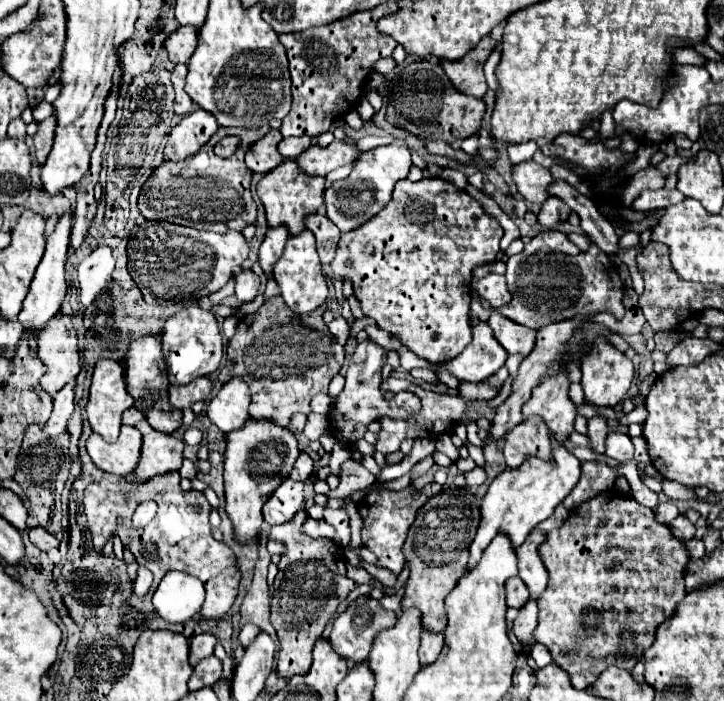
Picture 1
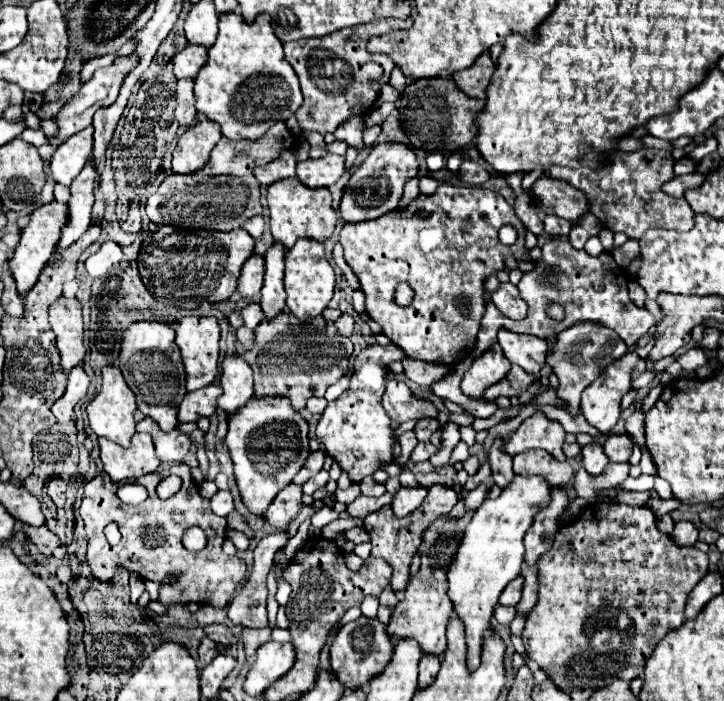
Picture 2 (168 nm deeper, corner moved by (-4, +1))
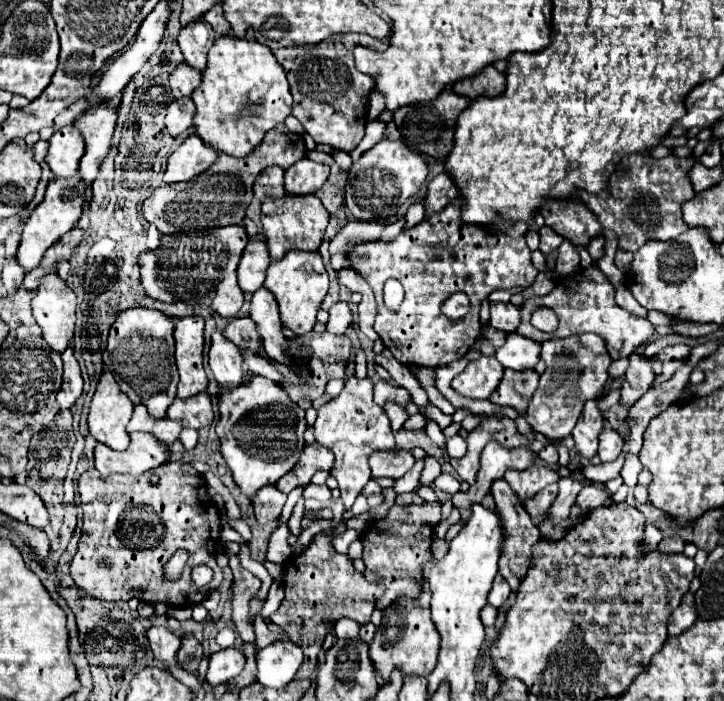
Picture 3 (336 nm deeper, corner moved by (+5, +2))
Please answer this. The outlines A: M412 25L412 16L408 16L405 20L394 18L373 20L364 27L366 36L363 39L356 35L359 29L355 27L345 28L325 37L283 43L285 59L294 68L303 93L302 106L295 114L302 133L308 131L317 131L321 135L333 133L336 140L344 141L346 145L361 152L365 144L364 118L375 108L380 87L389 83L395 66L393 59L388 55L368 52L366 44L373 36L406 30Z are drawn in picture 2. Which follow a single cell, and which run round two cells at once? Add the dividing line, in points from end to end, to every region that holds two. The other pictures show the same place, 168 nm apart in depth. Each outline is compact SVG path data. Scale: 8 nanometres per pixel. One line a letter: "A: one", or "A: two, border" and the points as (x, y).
A: two, border (365, 115), (350, 116), (333, 133)

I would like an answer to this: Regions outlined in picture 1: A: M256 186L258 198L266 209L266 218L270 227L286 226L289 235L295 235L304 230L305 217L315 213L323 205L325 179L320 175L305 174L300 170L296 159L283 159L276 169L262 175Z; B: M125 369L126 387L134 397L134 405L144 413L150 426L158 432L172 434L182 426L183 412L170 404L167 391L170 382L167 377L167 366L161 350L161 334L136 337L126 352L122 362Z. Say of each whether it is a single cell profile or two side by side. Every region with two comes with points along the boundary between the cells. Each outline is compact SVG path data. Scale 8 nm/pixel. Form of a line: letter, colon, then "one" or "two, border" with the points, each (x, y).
A: one
B: one

